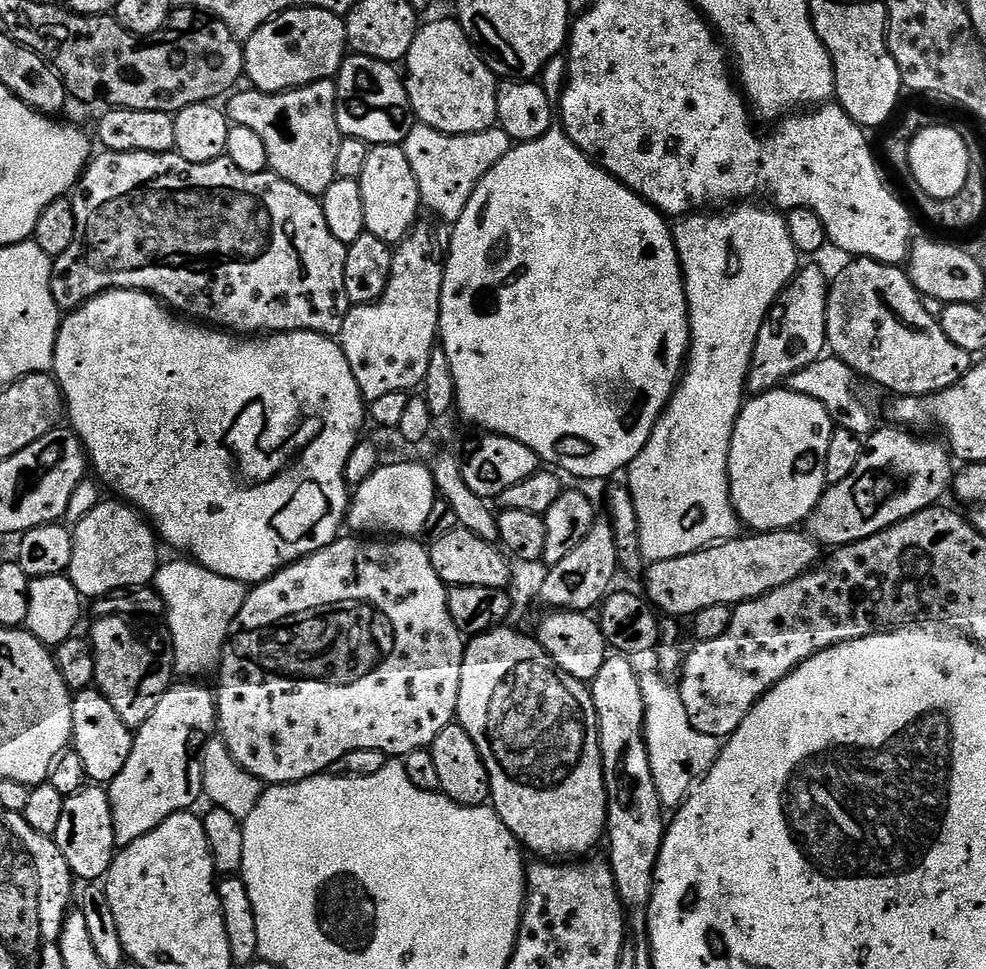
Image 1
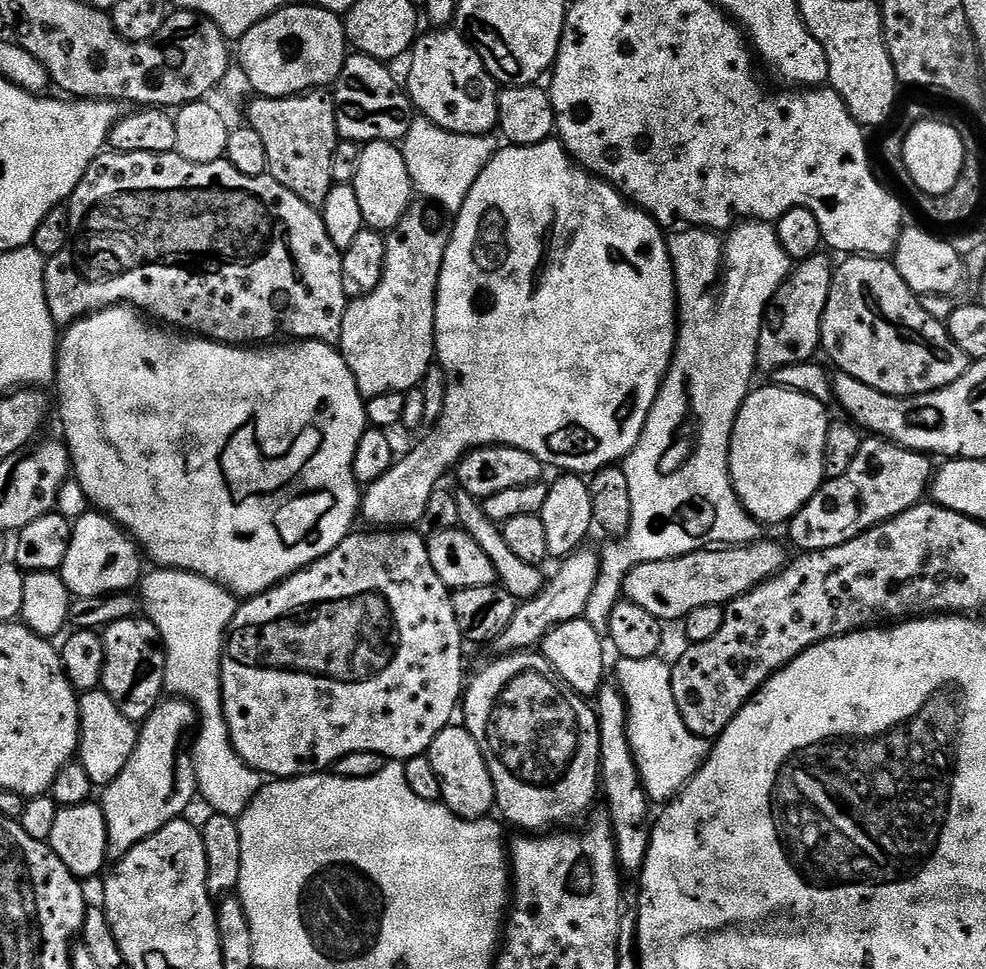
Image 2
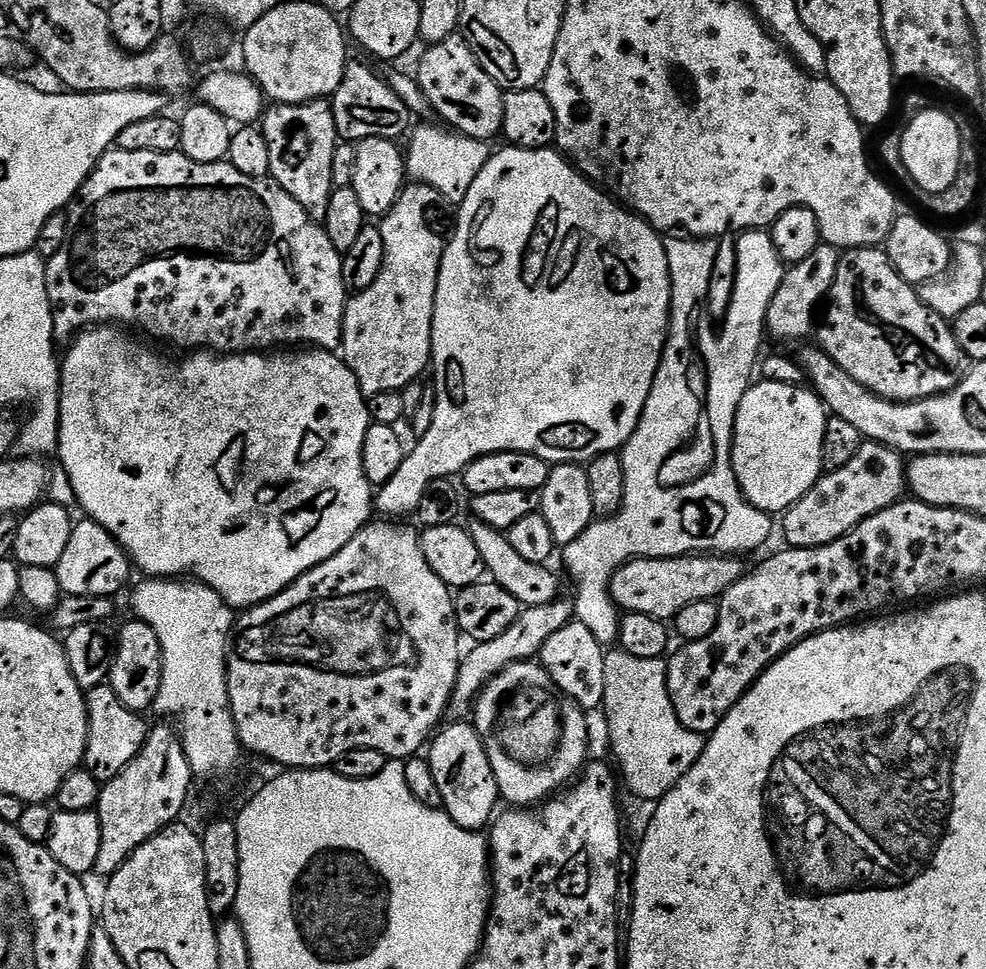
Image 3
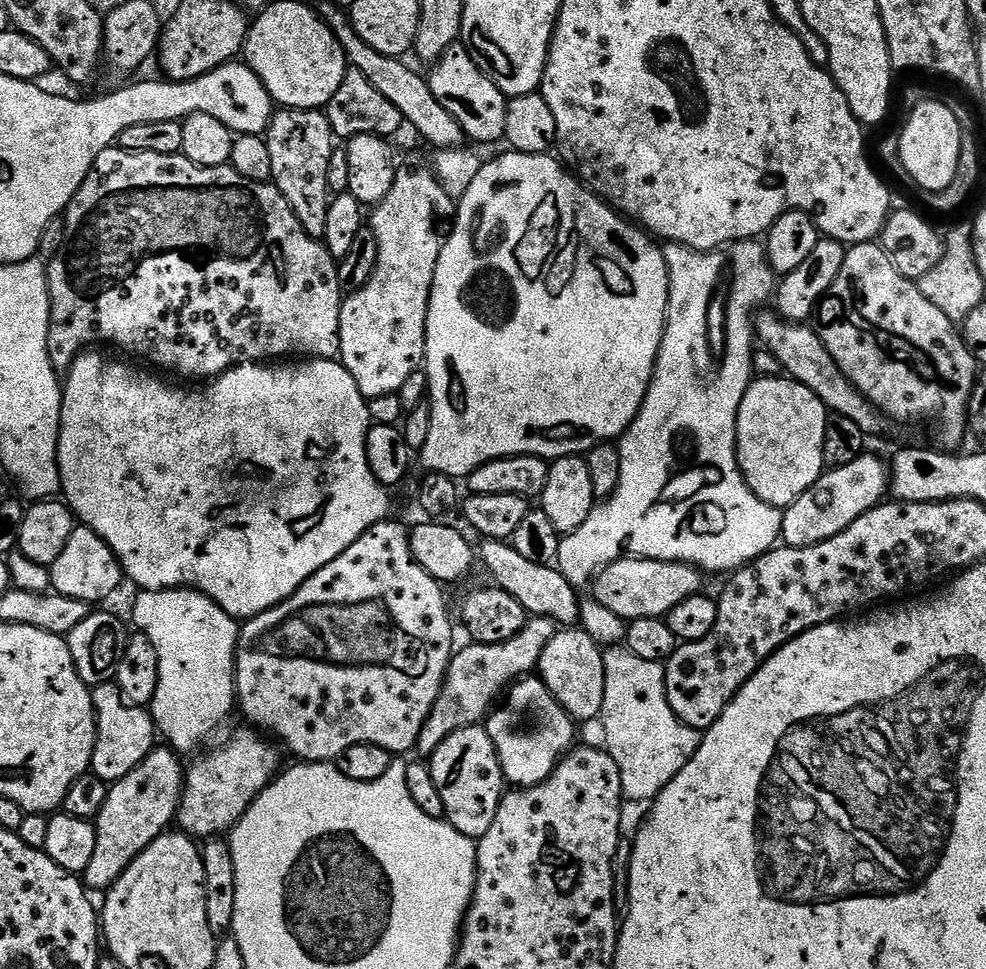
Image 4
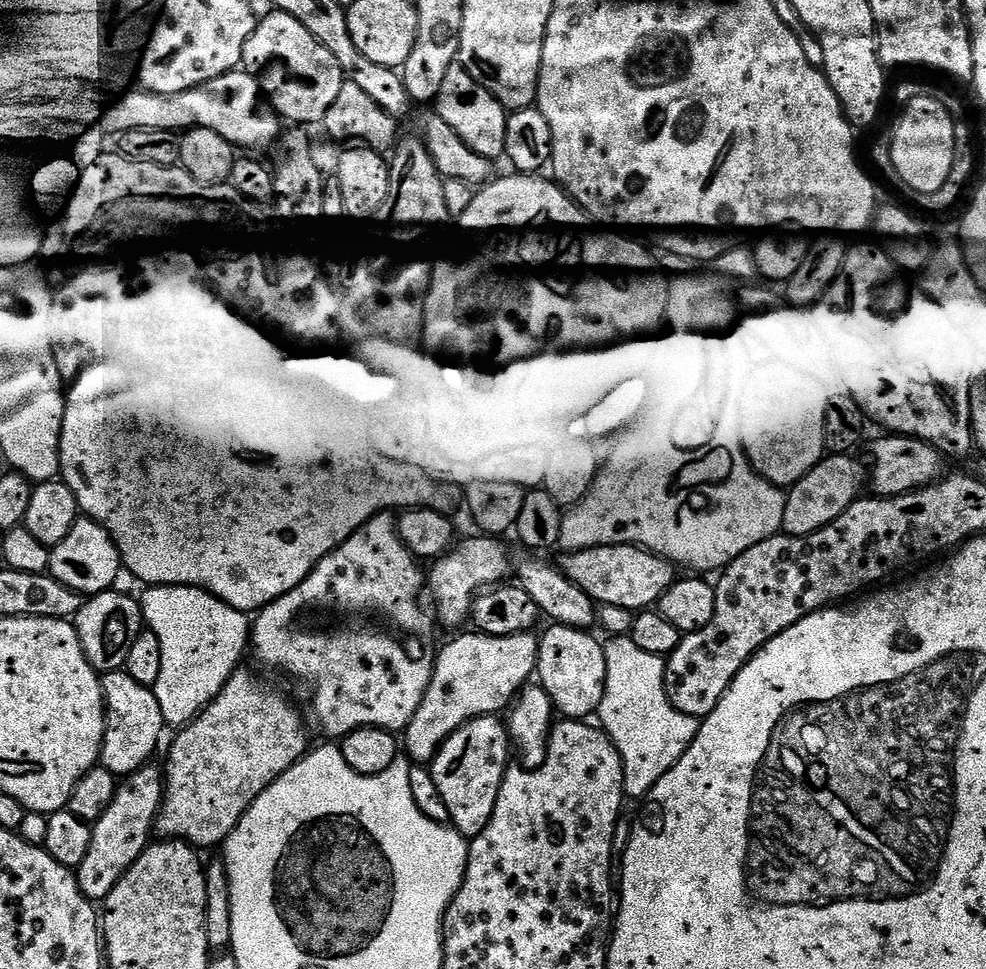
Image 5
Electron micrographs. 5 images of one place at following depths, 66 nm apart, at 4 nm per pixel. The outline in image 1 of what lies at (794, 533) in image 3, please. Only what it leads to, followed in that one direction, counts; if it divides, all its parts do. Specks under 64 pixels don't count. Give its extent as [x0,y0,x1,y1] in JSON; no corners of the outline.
[806,426,954,549]

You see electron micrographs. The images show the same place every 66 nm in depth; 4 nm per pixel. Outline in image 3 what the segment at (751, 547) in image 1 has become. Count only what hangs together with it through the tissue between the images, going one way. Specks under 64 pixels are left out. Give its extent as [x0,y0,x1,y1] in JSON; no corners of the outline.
[608,554,744,621]

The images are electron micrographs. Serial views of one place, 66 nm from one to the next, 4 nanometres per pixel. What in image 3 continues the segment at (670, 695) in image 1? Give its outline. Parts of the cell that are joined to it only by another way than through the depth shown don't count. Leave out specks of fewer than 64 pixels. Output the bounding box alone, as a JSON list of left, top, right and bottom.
[602,650,705,802]

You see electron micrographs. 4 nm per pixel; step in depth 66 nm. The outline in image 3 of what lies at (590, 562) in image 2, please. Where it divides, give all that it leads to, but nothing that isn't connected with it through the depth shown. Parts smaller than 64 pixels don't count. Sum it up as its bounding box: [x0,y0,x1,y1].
[451,598,574,712]

